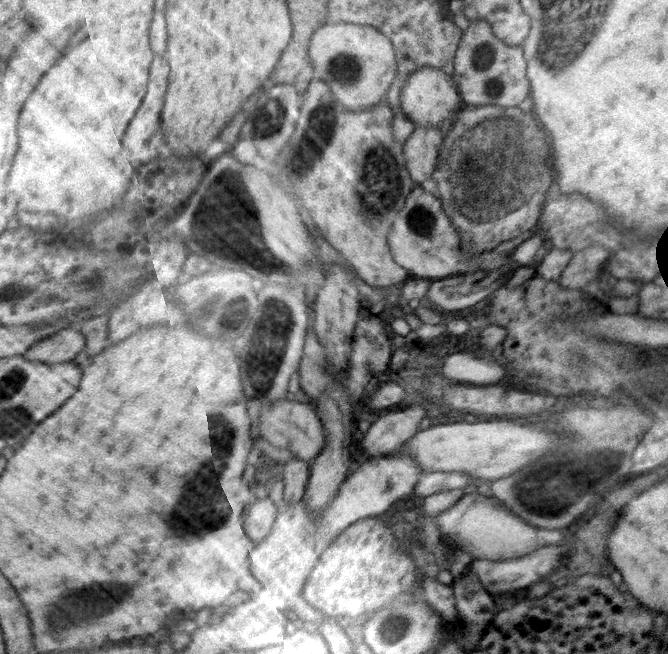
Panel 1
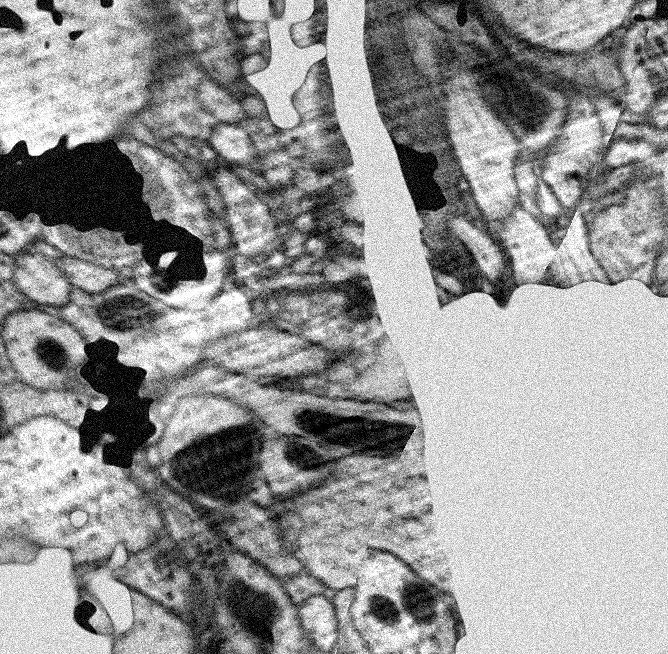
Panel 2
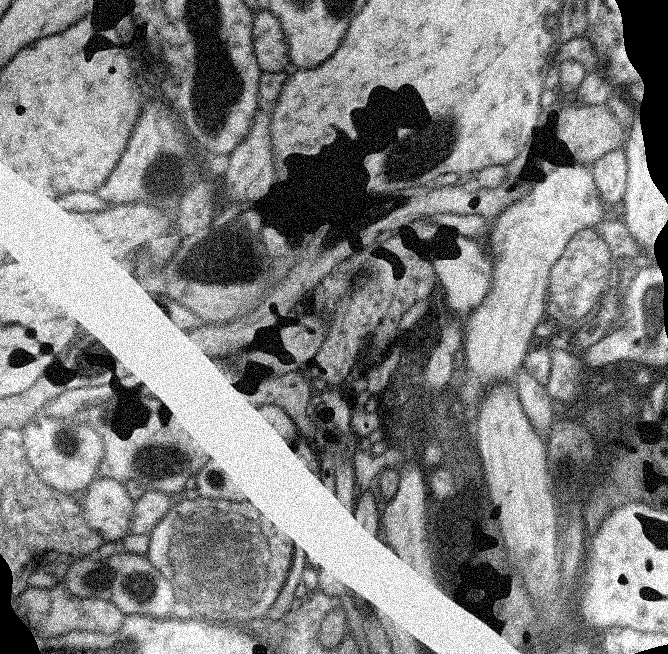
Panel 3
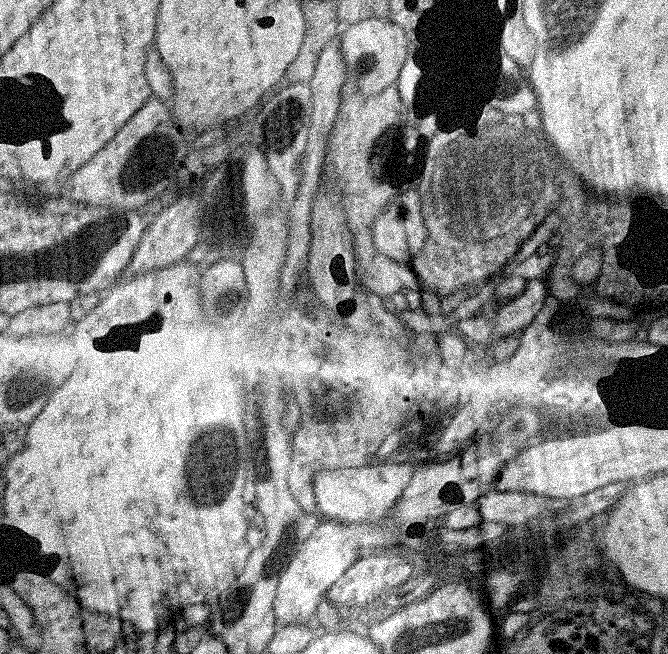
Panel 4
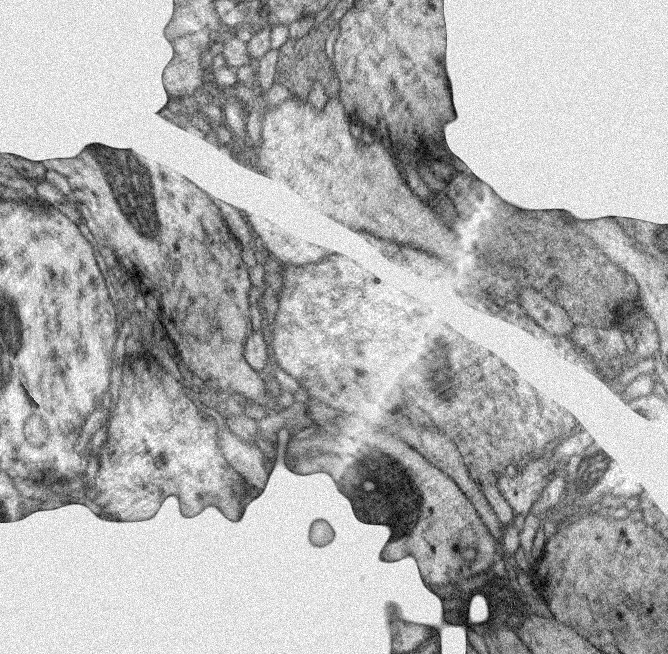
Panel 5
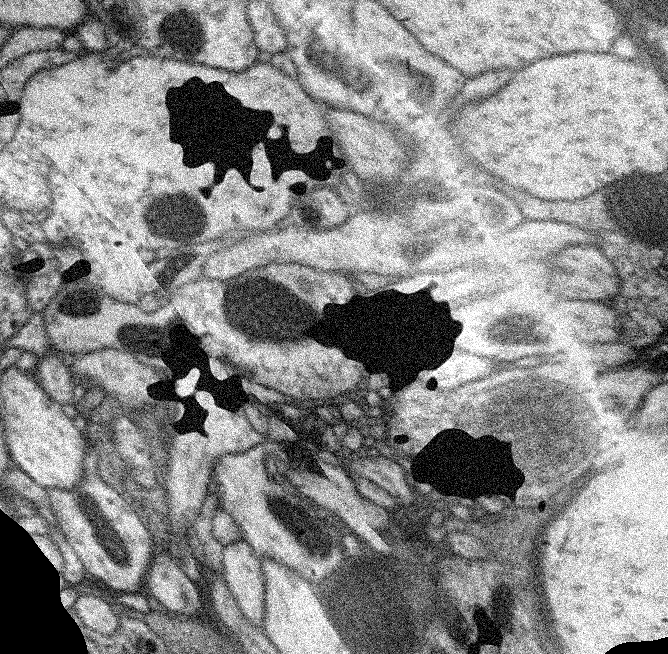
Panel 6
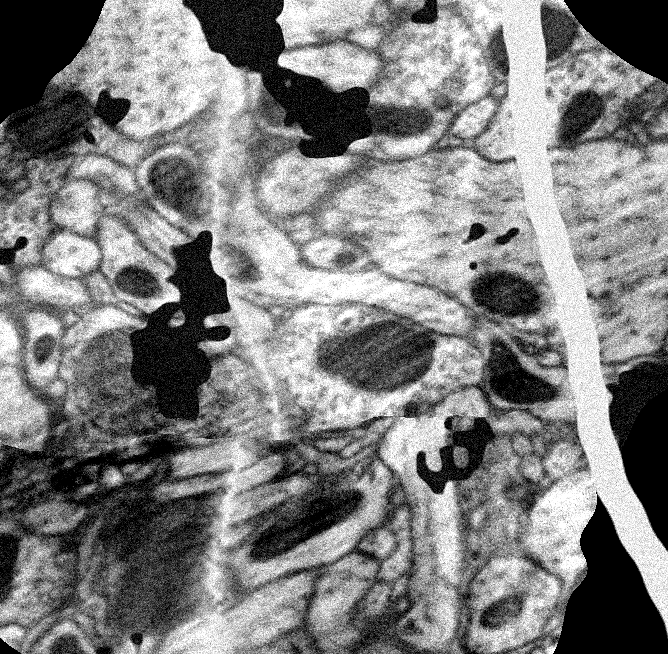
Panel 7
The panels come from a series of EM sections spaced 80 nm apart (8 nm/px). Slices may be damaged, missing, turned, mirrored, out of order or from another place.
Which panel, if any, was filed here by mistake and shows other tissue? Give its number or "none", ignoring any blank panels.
5

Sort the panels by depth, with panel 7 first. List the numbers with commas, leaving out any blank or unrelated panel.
7, 6, 4, 3, 2, 1

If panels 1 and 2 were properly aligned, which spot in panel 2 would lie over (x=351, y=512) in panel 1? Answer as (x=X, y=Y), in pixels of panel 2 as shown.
(x=577, y=251)

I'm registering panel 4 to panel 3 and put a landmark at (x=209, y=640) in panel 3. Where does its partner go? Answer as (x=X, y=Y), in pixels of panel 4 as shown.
(x=564, y=137)

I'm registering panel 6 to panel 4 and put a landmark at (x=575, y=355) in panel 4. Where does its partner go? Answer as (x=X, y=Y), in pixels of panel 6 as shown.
(x=406, y=587)

